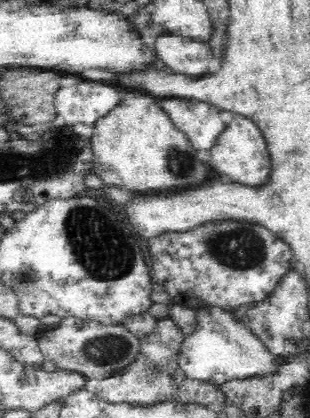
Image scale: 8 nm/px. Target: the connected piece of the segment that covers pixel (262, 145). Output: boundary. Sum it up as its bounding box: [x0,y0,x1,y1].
[207,115,271,186]

